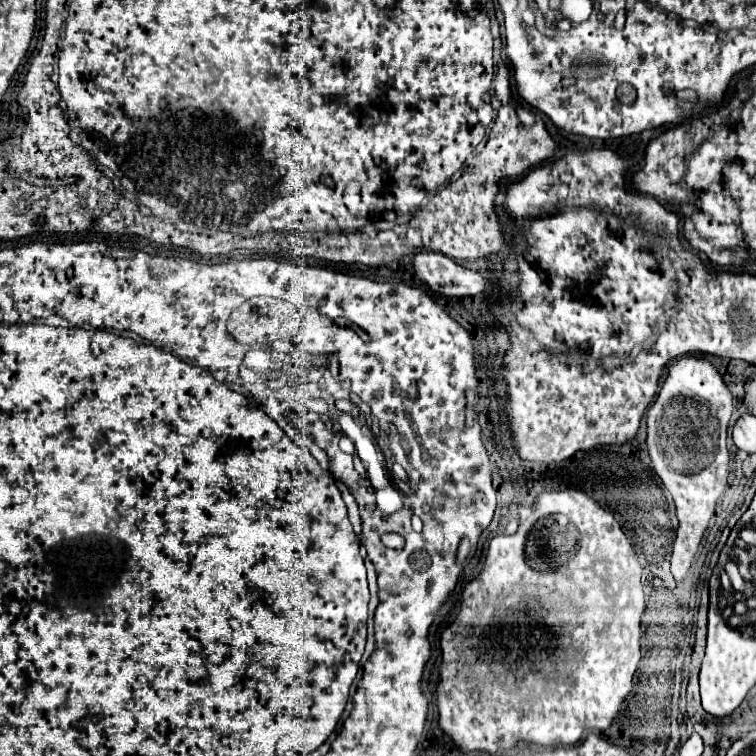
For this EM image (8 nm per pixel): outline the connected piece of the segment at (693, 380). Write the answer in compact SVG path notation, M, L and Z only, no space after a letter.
M685 355L669 365L667 379L647 411L647 447L653 471L661 477L677 507L677 537L673 543L671 573L675 581L683 581L703 533L715 513L715 503L723 493L729 477L727 425L733 413L733 395L721 373L703 357Z

